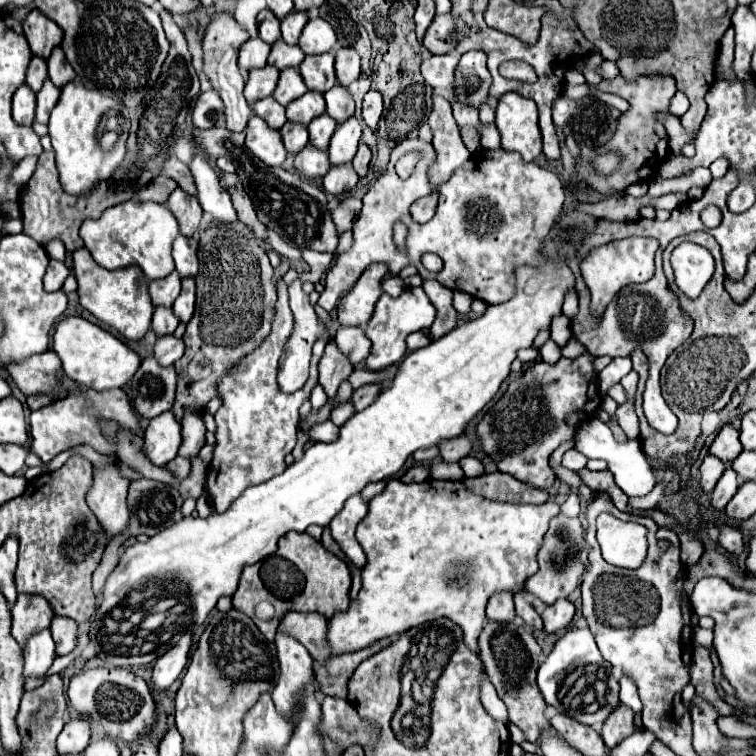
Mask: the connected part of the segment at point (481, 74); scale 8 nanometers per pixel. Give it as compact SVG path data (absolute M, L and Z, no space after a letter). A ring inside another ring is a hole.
M484 52L462 54L456 66L454 94L472 106L478 106L482 102L488 102L490 84L492 84L492 76L486 68L486 54Z

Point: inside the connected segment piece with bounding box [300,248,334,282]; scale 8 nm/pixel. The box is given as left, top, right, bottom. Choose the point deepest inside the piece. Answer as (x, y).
(319, 262)

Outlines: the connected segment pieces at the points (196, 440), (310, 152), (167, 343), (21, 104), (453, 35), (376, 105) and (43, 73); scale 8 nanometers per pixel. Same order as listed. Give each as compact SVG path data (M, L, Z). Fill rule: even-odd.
M188 412L182 420L182 444L178 456L182 458L198 456L200 448L206 444L204 434L206 434L206 426L202 422L202 416L198 412Z
M306 146L300 154L296 154L294 166L302 176L316 180L326 176L326 172L330 170L330 160L326 152L316 150L314 146Z
M160 336L154 344L154 358L160 366L172 366L184 354L184 342L174 336Z
M24 84L16 90L12 98L12 114L14 120L22 126L32 126L34 122L34 110L36 110L36 94Z
M442 14L436 16L430 24L430 28L426 30L424 36L424 46L432 52L432 54L448 54L450 50L454 50L458 32L454 28L454 20L450 14Z
M370 90L362 102L362 118L366 126L374 130L378 126L380 116L382 116L382 96L376 90Z
M32 58L30 66L28 66L28 74L26 74L26 84L36 92L42 88L42 82L48 78L48 68L46 68L46 60L44 58Z

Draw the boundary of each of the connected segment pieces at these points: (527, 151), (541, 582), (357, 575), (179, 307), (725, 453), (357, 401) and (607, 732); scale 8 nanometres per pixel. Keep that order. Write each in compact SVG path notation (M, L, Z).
M516 92L504 94L496 106L496 128L502 138L502 150L518 152L524 162L540 156L542 136L534 100L518 96Z
M558 514L550 520L550 528L544 536L544 544L538 552L538 564L540 570L526 580L526 590L538 596L546 606L554 604L560 598L568 598L576 586L582 582L582 574L588 570L590 560L590 546L584 540L584 528L580 518L568 518L564 514Z
M348 562L348 566L352 576L352 584L351 584L349 595L351 599L356 599L358 596L358 592L361 588L361 570L355 567L350 562Z
M184 278L184 280L182 280L182 292L180 292L180 296L176 298L176 302L174 302L174 306L172 306L174 314L176 314L178 320L184 322L184 324L188 324L188 320L190 320L192 314L194 314L194 300L196 300L194 292L196 292L194 278Z
M724 426L708 450L710 456L716 456L726 464L734 462L734 458L738 458L740 452L742 452L742 446L738 440L738 430L732 426Z
M366 384L366 386L358 388L358 390L354 390L354 392L352 392L352 402L354 402L356 410L360 412L360 410L364 410L366 406L370 406L370 404L378 398L380 390L382 390L382 384Z
M620 704L620 706L608 716L608 720L604 722L602 732L600 732L600 736L602 736L602 740L604 740L604 744L606 744L608 748L618 746L624 738L628 738L628 736L636 730L632 718L634 718L634 712L632 712L630 708L626 708L624 704Z

